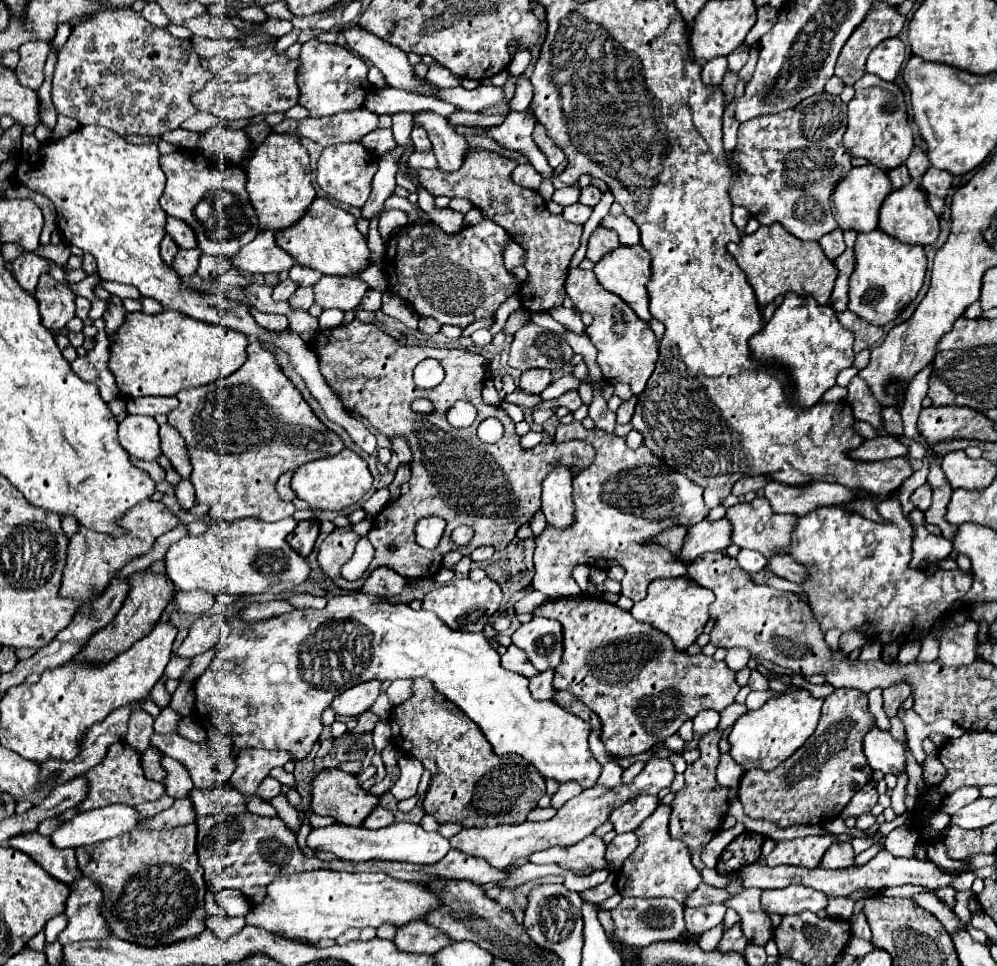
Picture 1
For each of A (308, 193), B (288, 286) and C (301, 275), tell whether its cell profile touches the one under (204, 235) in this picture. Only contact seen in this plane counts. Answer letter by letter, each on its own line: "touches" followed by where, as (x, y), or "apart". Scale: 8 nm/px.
A: touches (251, 202)
B: apart
C: apart

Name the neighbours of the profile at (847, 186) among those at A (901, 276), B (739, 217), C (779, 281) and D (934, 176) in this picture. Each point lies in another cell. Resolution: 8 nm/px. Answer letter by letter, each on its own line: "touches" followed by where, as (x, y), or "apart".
A: touches (867, 231)
B: apart
C: apart
D: apart

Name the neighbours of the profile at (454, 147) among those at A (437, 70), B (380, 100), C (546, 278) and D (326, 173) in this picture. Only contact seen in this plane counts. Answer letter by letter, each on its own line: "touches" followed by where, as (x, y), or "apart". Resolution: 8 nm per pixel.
A: apart
B: touches (433, 111)
C: touches (457, 169)
D: apart

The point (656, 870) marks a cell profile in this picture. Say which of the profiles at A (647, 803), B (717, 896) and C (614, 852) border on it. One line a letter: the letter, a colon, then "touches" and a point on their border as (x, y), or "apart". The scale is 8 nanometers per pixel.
A: touches (646, 817)
B: touches (691, 892)
C: touches (630, 853)

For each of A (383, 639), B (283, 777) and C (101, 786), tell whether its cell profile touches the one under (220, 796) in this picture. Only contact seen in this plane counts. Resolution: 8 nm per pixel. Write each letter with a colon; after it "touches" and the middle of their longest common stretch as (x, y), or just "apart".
A: touches (209, 788)
B: apart
C: apart

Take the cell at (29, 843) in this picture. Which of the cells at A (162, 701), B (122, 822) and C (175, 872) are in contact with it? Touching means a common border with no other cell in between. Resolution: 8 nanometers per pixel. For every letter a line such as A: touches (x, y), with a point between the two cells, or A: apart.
A: apart
B: touches (58, 847)
C: touches (76, 861)

